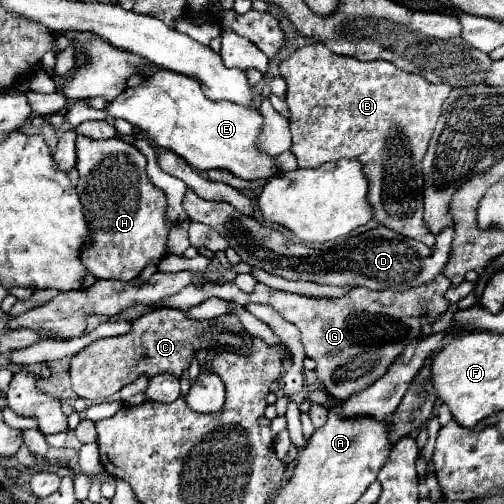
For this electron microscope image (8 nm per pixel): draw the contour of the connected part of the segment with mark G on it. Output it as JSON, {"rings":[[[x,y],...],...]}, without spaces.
{"rings":[[[438,274],[430,284],[402,294],[390,292],[390,290],[374,292],[366,288],[352,288],[340,298],[314,298],[314,296],[274,290],[266,284],[256,284],[254,292],[246,296],[230,280],[222,284],[200,284],[200,286],[190,284],[182,292],[174,294],[172,298],[160,300],[160,304],[164,306],[166,302],[166,308],[186,310],[190,306],[196,306],[216,296],[222,300],[234,300],[242,306],[246,306],[248,302],[272,306],[280,316],[284,316],[288,322],[298,326],[306,356],[316,362],[316,368],[314,368],[316,378],[324,384],[324,388],[330,394],[334,394],[334,398],[344,400],[352,392],[360,392],[362,388],[378,380],[378,376],[382,376],[392,364],[392,360],[404,350],[404,342],[422,332],[420,314],[424,314],[430,308],[430,300],[432,300],[432,320],[438,314],[446,312],[448,308],[448,302],[444,300],[446,288],[450,288],[450,282],[446,282],[444,276]]]}

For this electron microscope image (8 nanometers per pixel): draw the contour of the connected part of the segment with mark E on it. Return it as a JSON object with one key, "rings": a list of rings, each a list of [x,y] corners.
{"rings":[[[160,70],[152,74],[146,84],[124,90],[104,110],[92,110],[84,102],[76,102],[66,114],[66,120],[72,126],[78,126],[84,120],[106,118],[128,120],[132,126],[146,132],[156,146],[176,152],[196,170],[228,170],[242,180],[260,180],[284,174],[276,156],[262,152],[262,148],[258,146],[264,122],[258,110],[214,102],[204,96],[196,80],[190,80],[188,76],[178,76],[170,70]]]}

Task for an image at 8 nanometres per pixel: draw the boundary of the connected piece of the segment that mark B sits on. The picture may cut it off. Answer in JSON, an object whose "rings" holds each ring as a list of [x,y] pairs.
{"rings":[[[322,42],[296,48],[286,60],[282,60],[280,76],[288,84],[284,100],[290,110],[290,152],[294,154],[298,168],[314,168],[324,160],[358,160],[364,176],[368,178],[368,204],[372,208],[372,218],[402,236],[434,246],[434,236],[430,236],[422,220],[422,158],[432,138],[436,120],[440,118],[442,104],[452,88],[448,84],[430,84],[422,76],[404,72],[386,60],[364,62],[354,56],[334,54]]]}

